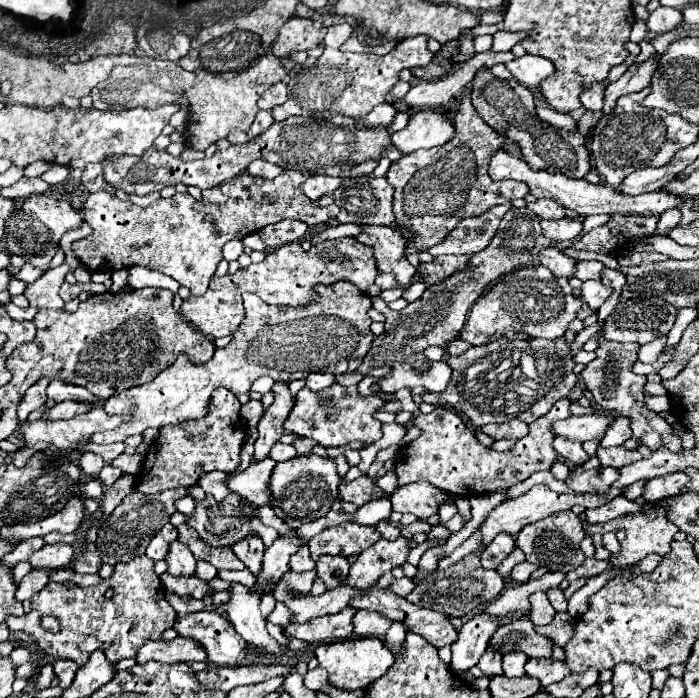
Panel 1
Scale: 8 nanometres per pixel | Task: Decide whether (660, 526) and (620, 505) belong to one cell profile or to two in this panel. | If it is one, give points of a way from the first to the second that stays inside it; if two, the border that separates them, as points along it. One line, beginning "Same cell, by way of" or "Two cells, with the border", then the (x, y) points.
Two cells, with the border (587, 522), (591, 524), (605, 523), (606, 521), (611, 521), (612, 519), (617, 519), (622, 515), (635, 513), (636, 511), (651, 511), (656, 505)

